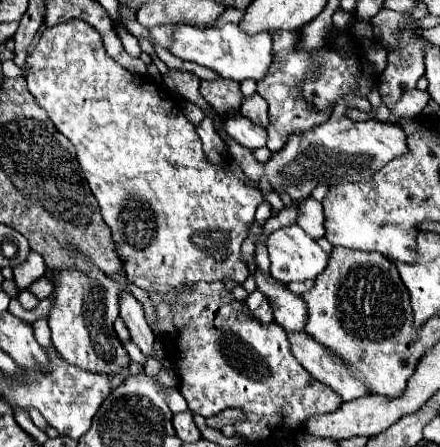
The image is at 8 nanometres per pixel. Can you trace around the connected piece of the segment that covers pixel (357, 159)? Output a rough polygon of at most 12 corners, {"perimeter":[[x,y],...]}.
{"perimeter":[[345,96],[327,122],[265,164],[229,140],[251,180],[293,200],[319,184],[367,182],[407,154],[399,124],[355,122]]}

